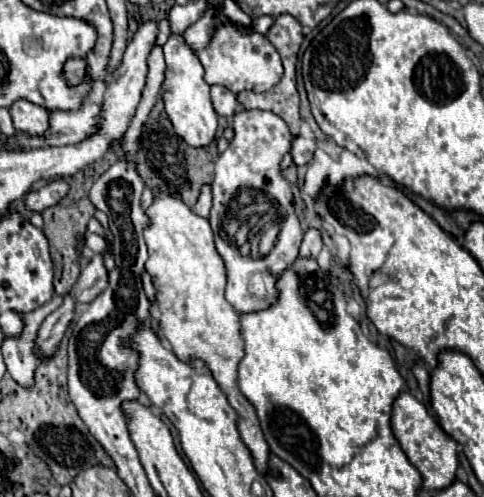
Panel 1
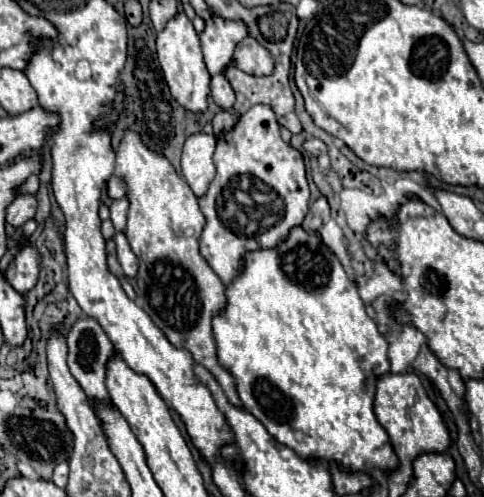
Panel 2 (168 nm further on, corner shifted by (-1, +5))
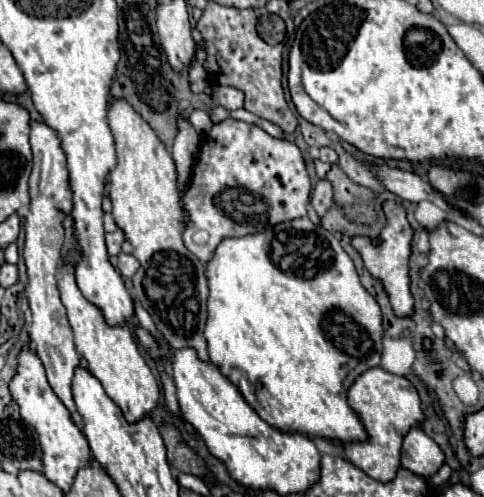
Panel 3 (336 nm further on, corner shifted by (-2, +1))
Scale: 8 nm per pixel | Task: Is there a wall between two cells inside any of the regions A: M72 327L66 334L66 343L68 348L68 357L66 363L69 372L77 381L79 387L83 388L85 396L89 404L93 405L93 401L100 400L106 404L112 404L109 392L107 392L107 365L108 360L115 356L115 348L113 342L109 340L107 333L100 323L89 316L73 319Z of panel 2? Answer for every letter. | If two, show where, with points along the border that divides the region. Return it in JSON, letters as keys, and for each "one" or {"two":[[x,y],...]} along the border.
{"A":"one"}

